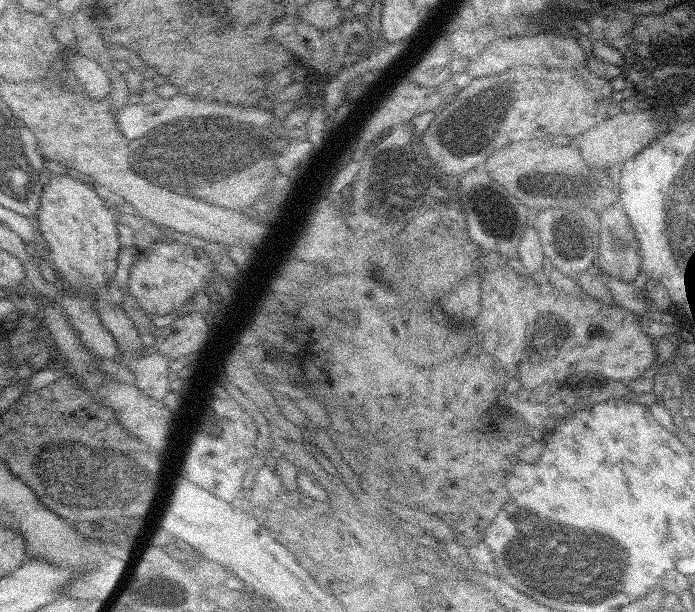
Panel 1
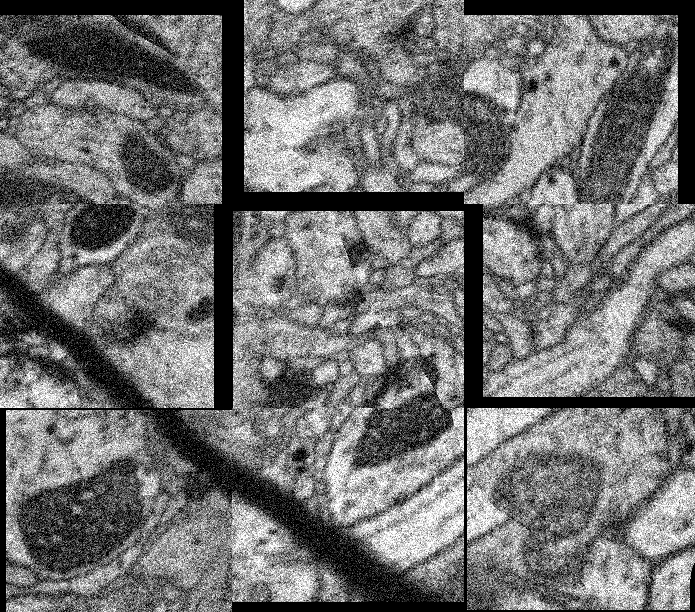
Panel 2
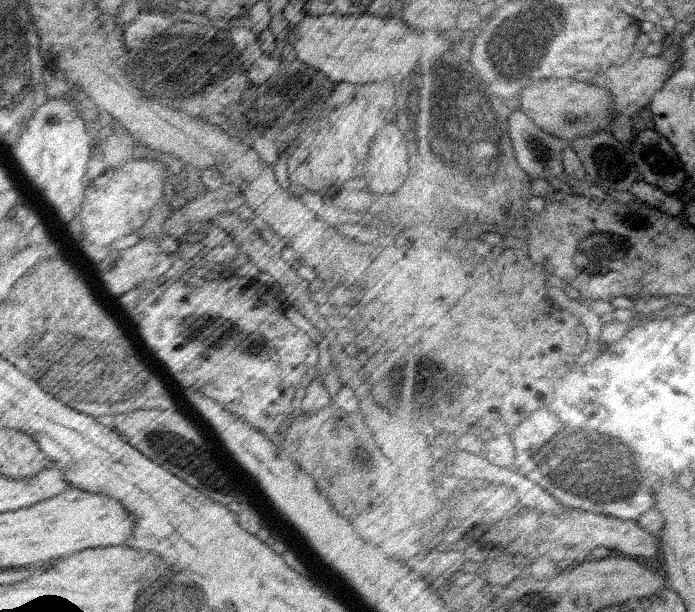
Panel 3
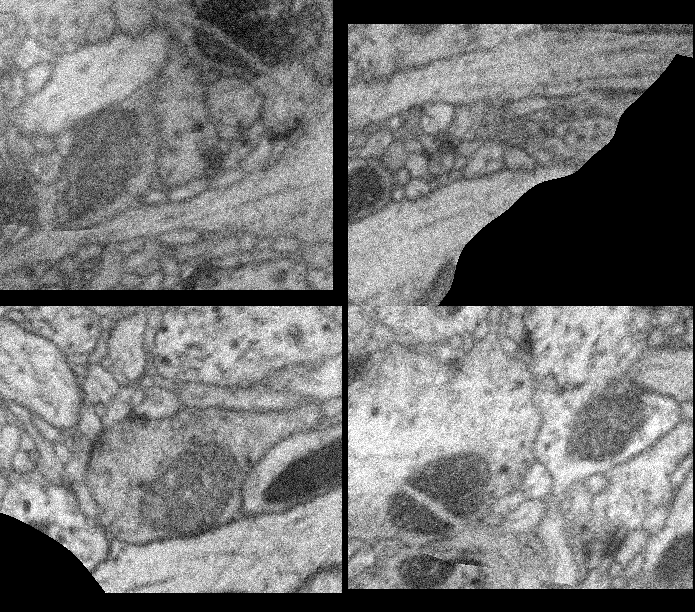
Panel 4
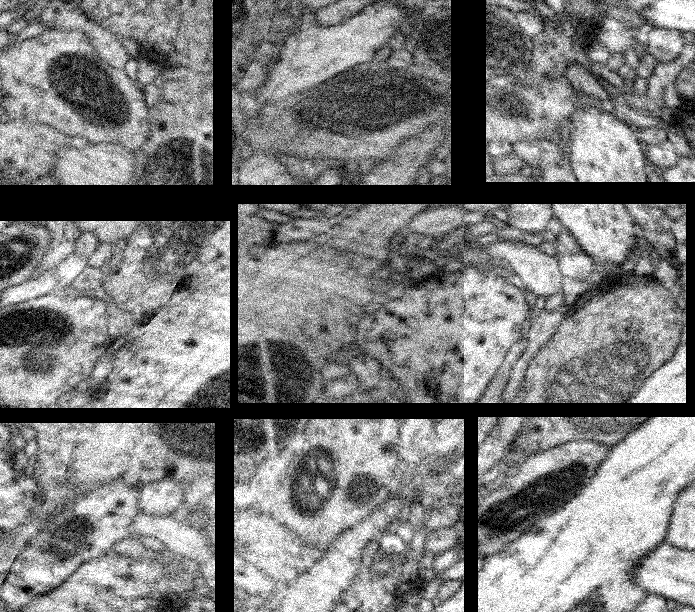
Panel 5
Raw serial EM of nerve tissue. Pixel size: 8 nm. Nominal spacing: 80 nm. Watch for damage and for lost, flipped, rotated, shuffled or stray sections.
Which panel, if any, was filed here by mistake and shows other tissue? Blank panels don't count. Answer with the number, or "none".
none

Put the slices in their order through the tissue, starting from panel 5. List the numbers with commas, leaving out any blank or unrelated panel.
5, 4, 3, 1, 2

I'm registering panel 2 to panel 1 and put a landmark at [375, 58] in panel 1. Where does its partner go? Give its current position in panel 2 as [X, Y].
[326, 30]

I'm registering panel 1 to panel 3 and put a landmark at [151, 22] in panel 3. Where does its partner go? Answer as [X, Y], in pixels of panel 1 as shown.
[139, 120]

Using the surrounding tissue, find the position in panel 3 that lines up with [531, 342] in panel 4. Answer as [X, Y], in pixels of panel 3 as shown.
[610, 357]

